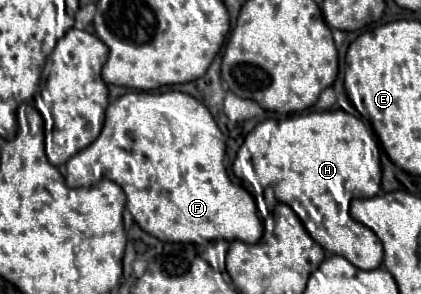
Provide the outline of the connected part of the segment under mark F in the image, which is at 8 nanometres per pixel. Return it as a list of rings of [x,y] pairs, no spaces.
[[[180,91],[168,93],[126,93],[106,109],[106,123],[98,139],[68,159],[66,183],[70,187],[90,187],[100,179],[118,183],[126,197],[126,209],[136,223],[150,235],[174,243],[208,243],[208,241],[244,241],[258,243],[264,225],[258,217],[254,197],[240,185],[232,183],[224,167],[224,139],[210,111],[194,97]]]

